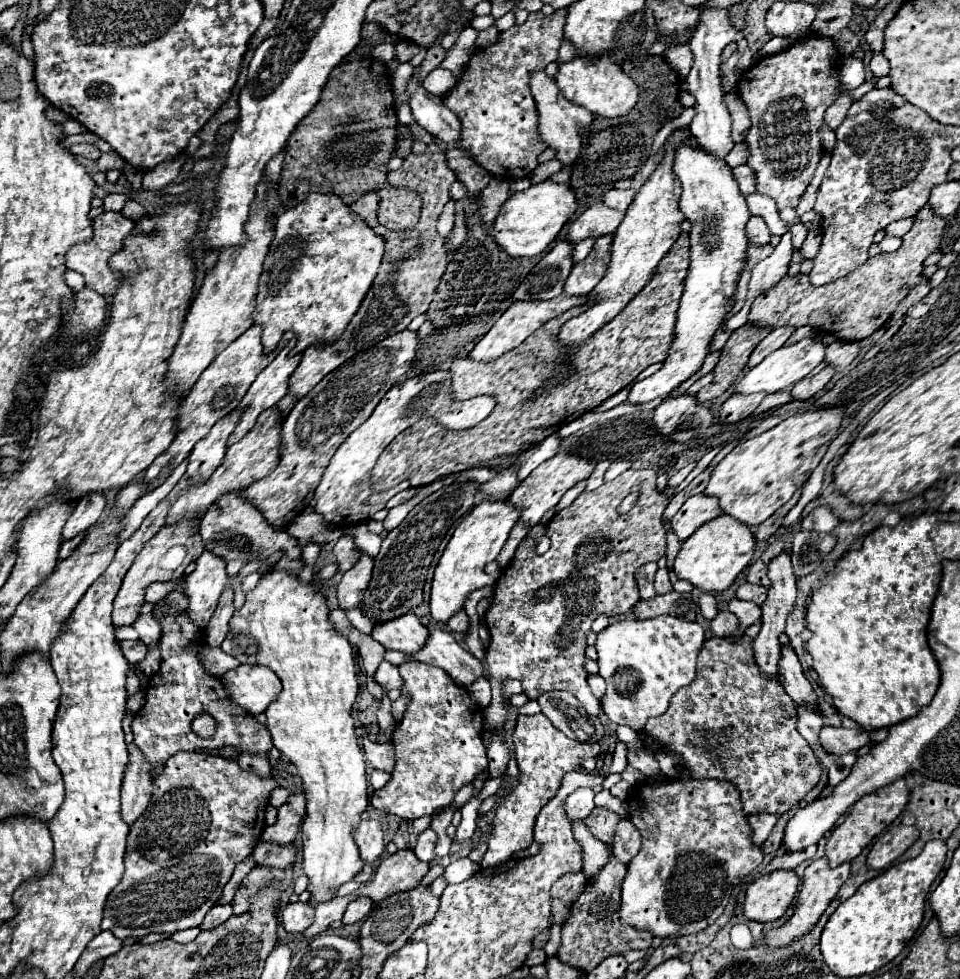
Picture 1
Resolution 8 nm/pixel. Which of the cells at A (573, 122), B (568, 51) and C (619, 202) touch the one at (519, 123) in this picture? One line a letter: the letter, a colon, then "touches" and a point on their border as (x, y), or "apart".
A: touches (536, 108)
B: touches (559, 49)
C: apart

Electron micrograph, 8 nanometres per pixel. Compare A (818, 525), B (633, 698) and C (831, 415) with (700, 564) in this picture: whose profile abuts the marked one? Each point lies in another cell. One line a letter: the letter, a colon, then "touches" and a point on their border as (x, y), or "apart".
A: apart
B: apart
C: touches (738, 520)

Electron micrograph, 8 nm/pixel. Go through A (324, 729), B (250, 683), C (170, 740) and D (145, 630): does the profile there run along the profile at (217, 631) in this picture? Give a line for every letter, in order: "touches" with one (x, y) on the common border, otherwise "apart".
A: touches (227, 629)
B: apart
C: touches (205, 636)
D: apart

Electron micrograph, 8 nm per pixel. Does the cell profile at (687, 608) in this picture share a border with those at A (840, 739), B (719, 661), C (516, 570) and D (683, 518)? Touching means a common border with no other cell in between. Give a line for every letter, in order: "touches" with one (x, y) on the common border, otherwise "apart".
A: apart
B: apart
C: touches (635, 604)
D: apart

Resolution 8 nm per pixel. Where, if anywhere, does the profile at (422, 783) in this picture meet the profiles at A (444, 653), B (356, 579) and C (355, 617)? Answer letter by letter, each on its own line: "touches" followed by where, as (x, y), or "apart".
A: touches (439, 668)
B: apart
C: apart

